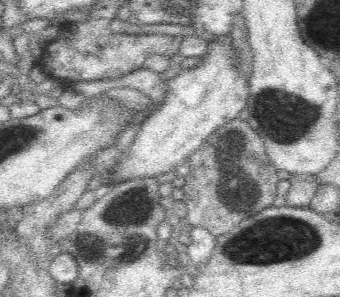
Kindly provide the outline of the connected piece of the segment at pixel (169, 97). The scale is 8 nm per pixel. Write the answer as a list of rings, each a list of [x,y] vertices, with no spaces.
[[[208,39],[206,54],[198,64],[168,74],[167,92],[160,108],[153,108],[154,112],[144,118],[133,143],[107,161],[104,173],[110,183],[152,177],[186,164],[188,156],[196,152],[210,134],[242,112],[249,97],[248,76],[235,64],[231,42]]]

